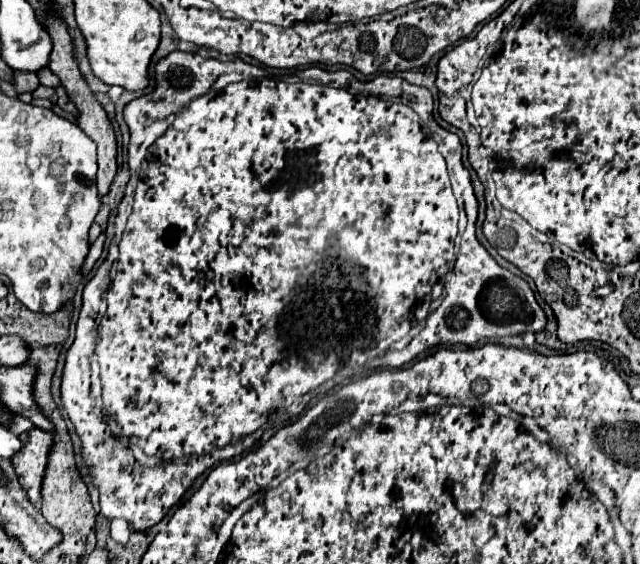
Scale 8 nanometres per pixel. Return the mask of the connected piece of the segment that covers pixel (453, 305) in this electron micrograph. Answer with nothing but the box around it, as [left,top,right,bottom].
[62,51,546,531]

